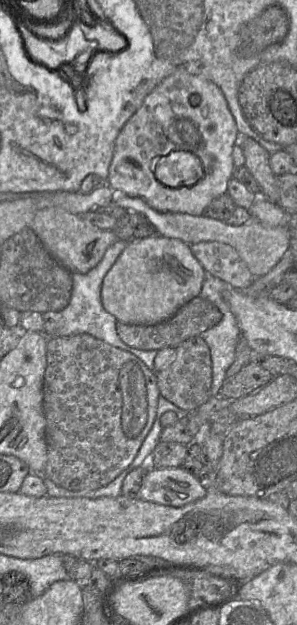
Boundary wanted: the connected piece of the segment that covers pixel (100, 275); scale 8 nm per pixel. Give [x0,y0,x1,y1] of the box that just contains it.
[56,240,158,370]

